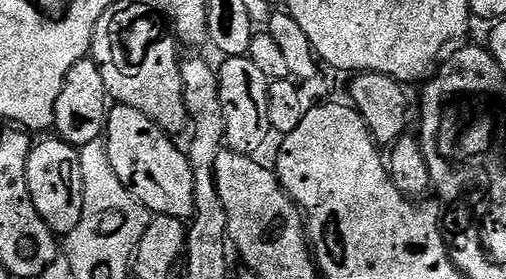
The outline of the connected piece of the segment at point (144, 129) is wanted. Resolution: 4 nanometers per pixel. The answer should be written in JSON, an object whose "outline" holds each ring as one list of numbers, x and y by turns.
{"outline":[[117,105,109,112,105,125,105,135,109,144,111,169,115,169,115,177,123,181,123,185,132,191,133,196,153,215,166,215,182,221,191,215,193,202,193,185,189,169,189,157,184,150,173,147,174,140,165,134,164,129,147,117,147,113,139,113,139,109]]}

